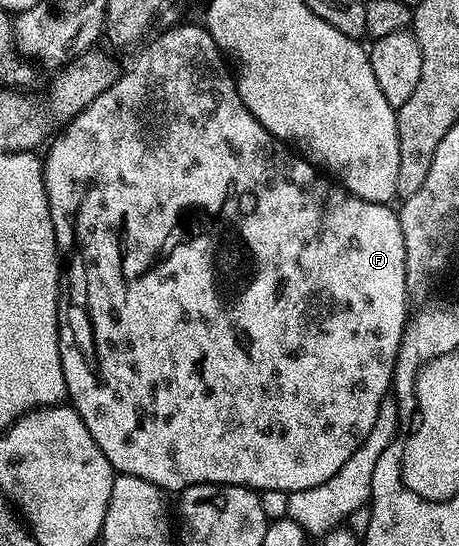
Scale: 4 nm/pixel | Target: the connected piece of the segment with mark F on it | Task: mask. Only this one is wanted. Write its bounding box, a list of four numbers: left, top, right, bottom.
[42,24,409,495]

